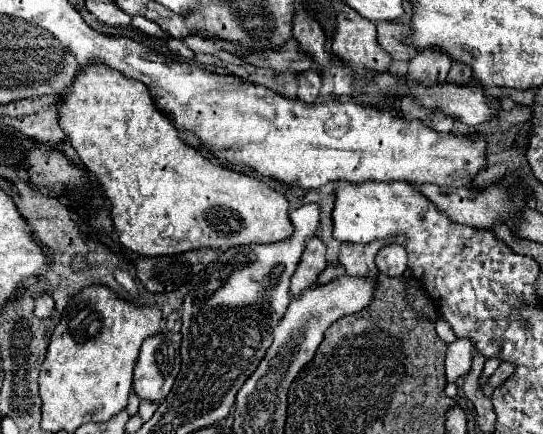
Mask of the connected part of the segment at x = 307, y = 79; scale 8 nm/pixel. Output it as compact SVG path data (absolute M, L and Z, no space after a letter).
M306 70L306 72L298 72L298 98L304 102L316 102L320 96L320 74L316 70Z

